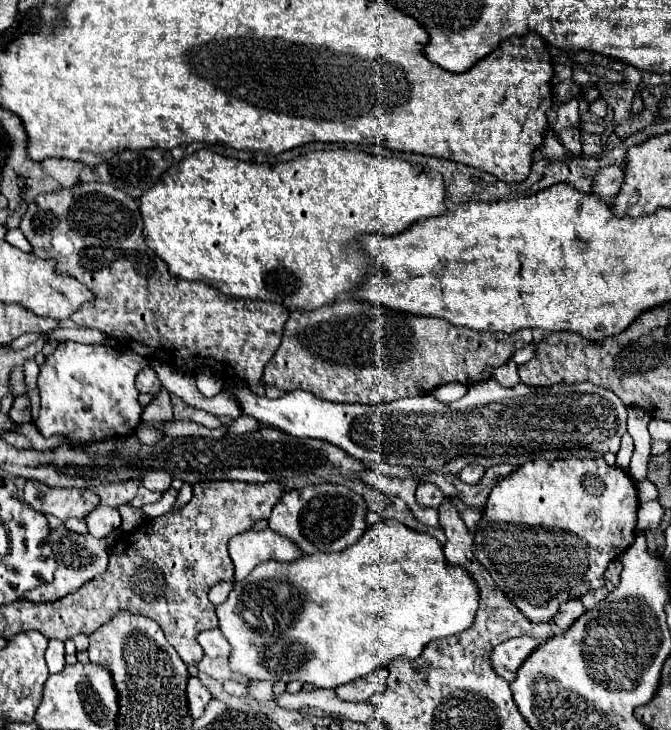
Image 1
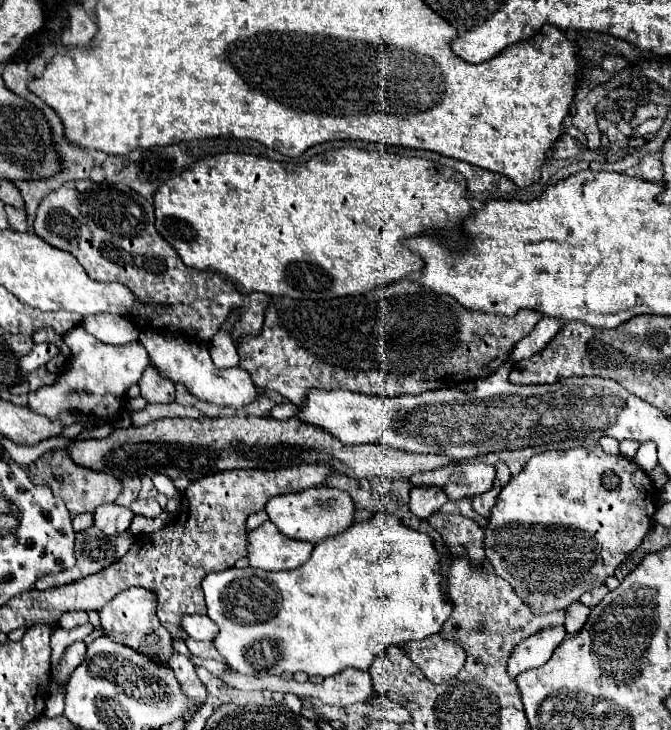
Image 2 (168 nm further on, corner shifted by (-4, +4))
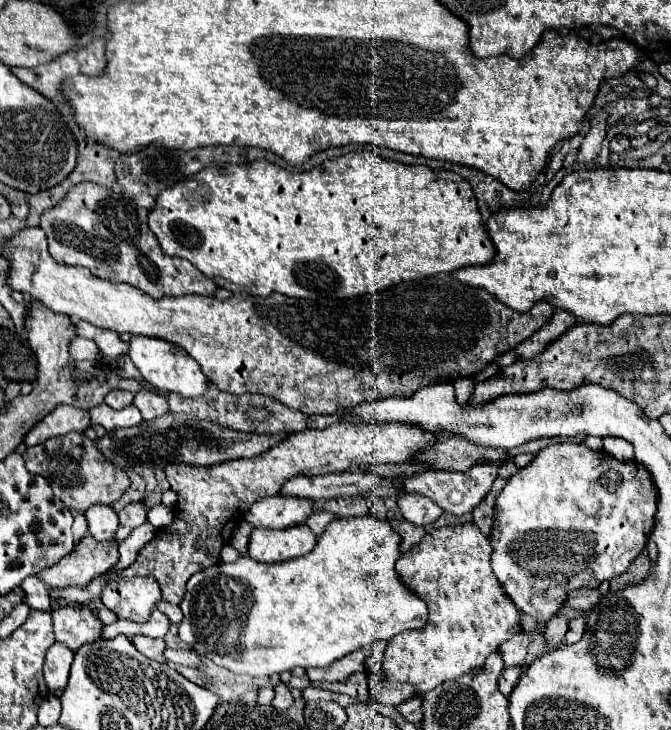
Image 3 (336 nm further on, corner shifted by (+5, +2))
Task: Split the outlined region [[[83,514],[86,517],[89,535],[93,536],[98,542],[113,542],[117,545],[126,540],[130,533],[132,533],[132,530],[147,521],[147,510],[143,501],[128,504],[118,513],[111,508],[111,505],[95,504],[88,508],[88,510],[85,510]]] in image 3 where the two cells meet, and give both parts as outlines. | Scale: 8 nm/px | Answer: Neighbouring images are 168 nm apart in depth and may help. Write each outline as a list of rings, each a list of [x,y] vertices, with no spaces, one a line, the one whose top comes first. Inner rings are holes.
[[[141,501],[126,505],[121,512],[117,513],[117,516],[119,516],[119,526],[112,542],[120,545],[122,541],[130,536],[132,530],[147,521],[147,510],[145,504]]]
[[[95,504],[85,514],[89,535],[98,542],[112,542],[119,526],[119,516],[111,505]]]

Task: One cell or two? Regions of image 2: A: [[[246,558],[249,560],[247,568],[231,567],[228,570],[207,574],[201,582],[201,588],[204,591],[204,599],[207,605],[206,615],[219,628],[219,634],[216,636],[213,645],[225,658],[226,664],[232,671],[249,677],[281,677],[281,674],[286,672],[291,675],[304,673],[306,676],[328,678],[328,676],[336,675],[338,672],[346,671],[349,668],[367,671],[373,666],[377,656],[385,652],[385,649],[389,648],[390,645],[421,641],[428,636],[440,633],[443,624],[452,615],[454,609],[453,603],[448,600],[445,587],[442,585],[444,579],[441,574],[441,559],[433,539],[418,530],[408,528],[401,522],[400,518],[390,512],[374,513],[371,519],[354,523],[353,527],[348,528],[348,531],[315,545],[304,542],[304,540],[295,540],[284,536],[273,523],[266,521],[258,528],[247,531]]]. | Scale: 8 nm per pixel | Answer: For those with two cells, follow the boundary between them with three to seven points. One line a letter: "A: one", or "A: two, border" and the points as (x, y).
A: two, border (314, 545), (308, 558), (292, 569), (269, 570), (249, 566)

